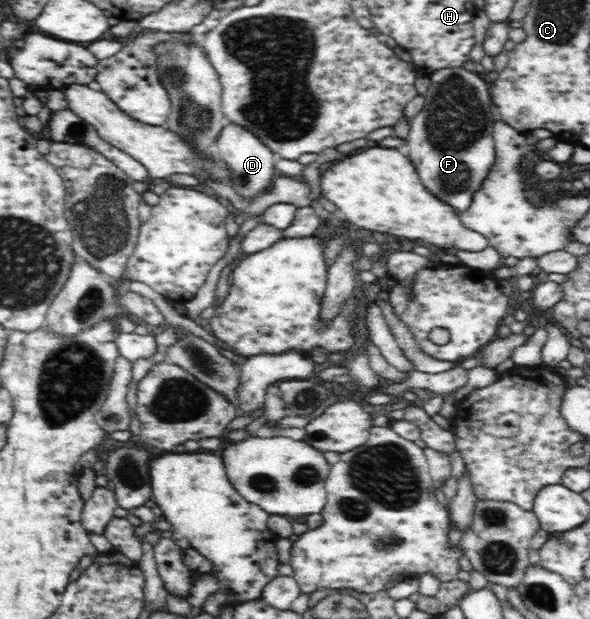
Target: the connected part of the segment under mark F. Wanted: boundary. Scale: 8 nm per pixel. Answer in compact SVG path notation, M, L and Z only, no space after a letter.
M463 67L457 68L444 68L440 70L434 71L429 76L429 83L427 86L428 92L426 92L424 97L424 107L423 110L420 111L416 116L412 118L410 121L410 128L408 131L407 141L402 148L402 152L406 152L408 154L408 158L413 163L414 168L416 168L417 175L420 176L420 182L424 183L425 187L428 187L428 190L432 191L432 194L436 195L436 198L444 200L444 202L448 203L448 206L452 204L452 208L454 210L458 210L458 212L466 211L468 206L470 206L472 195L474 192L478 191L480 187L482 187L483 180L487 179L488 172L491 171L492 164L495 161L495 142L493 139L493 124L494 120L494 106L492 106L492 96L491 96L491 88L490 82L486 77L480 76L475 72L470 72L470 70L466 70Z

